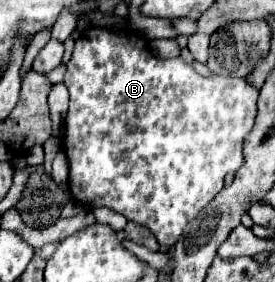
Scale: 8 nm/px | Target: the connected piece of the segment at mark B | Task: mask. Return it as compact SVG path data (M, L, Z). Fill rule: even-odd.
M91 27L75 41L73 57L71 57L71 61L67 65L67 73L65 73L65 87L69 89L71 101L69 101L69 113L67 113L67 119L65 119L63 145L65 145L67 159L69 159L69 189L71 189L73 197L89 209L109 207L109 209L125 215L129 221L145 225L147 229L151 229L151 233L157 237L157 241L161 245L175 245L177 239L181 237L183 229L187 227L187 223L191 219L195 219L199 215L199 211L223 189L225 175L233 173L241 167L241 163L243 163L241 145L243 145L245 135L249 133L249 129L255 123L257 95L259 95L259 91L253 89L251 85L247 85L245 79L223 77L223 75L203 77L203 75L195 73L195 69L191 65L187 65L181 57L177 57L177 59L157 59L147 49L147 45L143 43L141 37L137 37L131 31L111 29L111 27Z

